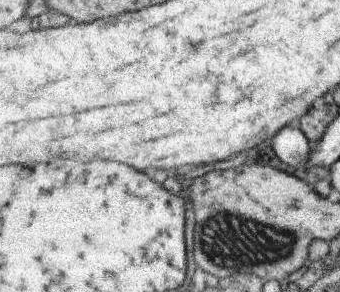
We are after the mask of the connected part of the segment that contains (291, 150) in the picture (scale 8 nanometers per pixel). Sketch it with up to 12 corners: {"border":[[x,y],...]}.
{"border":[[285,125],[270,137],[281,162],[307,168],[311,145],[302,129]]}

